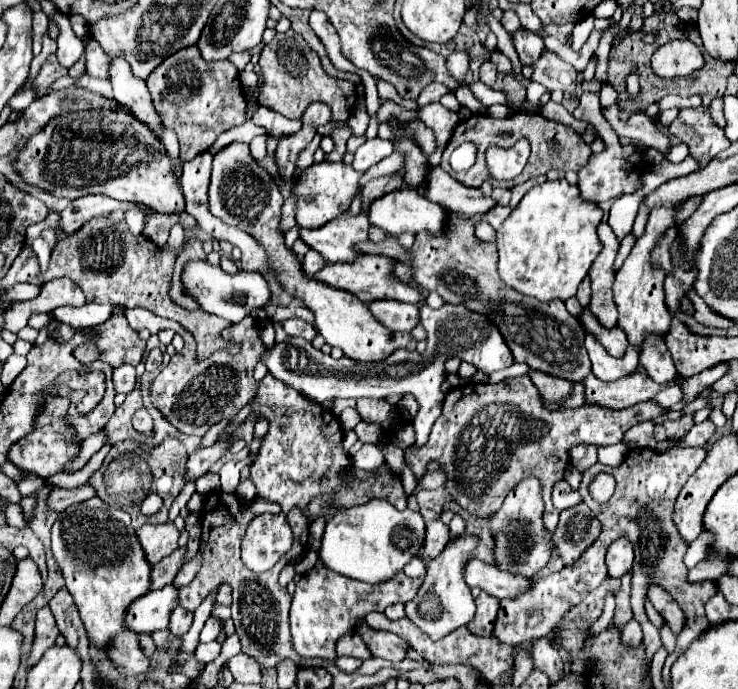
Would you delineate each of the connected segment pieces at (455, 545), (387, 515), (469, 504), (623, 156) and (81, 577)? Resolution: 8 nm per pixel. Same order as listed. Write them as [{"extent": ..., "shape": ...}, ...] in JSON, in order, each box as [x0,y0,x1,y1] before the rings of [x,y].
[{"extent":[406,536,478,640],"shape":[[[460,536],[460,538],[452,540],[450,544],[446,544],[446,548],[440,552],[440,556],[430,560],[428,576],[426,576],[422,588],[418,590],[416,598],[406,604],[406,618],[410,618],[432,640],[440,640],[446,634],[454,632],[456,628],[466,626],[474,616],[476,604],[470,594],[470,588],[464,582],[462,572],[464,572],[464,564],[470,560],[476,544],[478,542],[474,536]]]},{"extent":[318,500,424,584],"shape":[[[370,500],[362,506],[340,510],[336,516],[332,516],[326,522],[318,558],[322,560],[322,564],[328,570],[332,570],[336,574],[342,574],[346,578],[360,580],[360,582],[378,584],[378,582],[390,580],[398,570],[402,570],[404,564],[416,556],[416,548],[420,548],[422,542],[424,542],[424,520],[422,520],[420,512],[412,512],[408,508],[396,510],[392,504],[388,504],[384,500]]]},{"extent":[404,376,664,530],"shape":[[[528,376],[508,378],[500,384],[468,382],[452,388],[444,398],[442,414],[430,430],[430,438],[420,448],[404,452],[406,464],[420,482],[430,462],[438,462],[446,472],[448,494],[470,514],[488,518],[494,514],[506,494],[526,476],[538,476],[544,486],[544,524],[556,530],[558,510],[552,506],[552,486],[564,480],[570,464],[570,450],[580,444],[618,444],[624,432],[638,422],[664,414],[654,402],[640,402],[632,408],[612,410],[602,406],[580,406],[572,410],[548,410],[542,406],[540,394]]]},{"extent":[574,92,646,204],"shape":[[[584,92],[580,96],[580,104],[578,108],[574,110],[574,118],[576,120],[584,120],[588,122],[596,134],[604,140],[606,144],[606,150],[600,152],[600,154],[592,154],[590,156],[590,162],[588,166],[584,166],[578,176],[580,176],[580,182],[578,182],[578,188],[580,188],[580,198],[582,200],[588,200],[588,202],[594,202],[594,204],[600,204],[604,200],[614,200],[622,194],[632,194],[636,192],[642,182],[640,182],[640,176],[646,168],[644,164],[644,154],[646,154],[646,148],[642,144],[628,144],[628,146],[622,146],[616,132],[612,130],[612,126],[604,120],[602,112],[600,112],[600,102],[598,102],[598,94],[592,94],[592,92]]]},{"extent":[52,496,152,654],"shape":[[[98,496],[72,504],[72,508],[58,514],[52,526],[52,552],[64,572],[66,588],[70,586],[88,638],[104,654],[108,640],[126,630],[124,614],[130,602],[144,596],[150,586],[152,566],[144,558],[136,532],[130,526],[130,516],[120,508],[108,506]]]}]

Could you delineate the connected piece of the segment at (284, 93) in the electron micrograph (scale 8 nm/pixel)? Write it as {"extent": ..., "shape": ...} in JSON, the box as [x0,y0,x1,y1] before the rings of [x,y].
{"extent":[260,30,356,140],"shape":[[[292,30],[284,34],[276,34],[270,44],[264,46],[262,56],[260,56],[260,68],[262,68],[262,94],[260,94],[260,104],[286,116],[286,118],[300,118],[304,110],[312,102],[322,102],[330,106],[332,110],[332,122],[336,122],[336,128],[330,132],[332,140],[338,138],[350,138],[352,130],[346,126],[348,118],[356,110],[356,86],[348,80],[338,80],[328,76],[322,66],[318,54],[304,42],[304,38]]]}

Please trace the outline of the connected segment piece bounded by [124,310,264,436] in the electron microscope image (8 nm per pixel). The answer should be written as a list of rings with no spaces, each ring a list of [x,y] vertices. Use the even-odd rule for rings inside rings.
[[[124,310],[124,316],[128,318],[130,326],[134,330],[150,330],[150,332],[160,332],[164,328],[172,328],[176,334],[180,334],[186,342],[184,350],[172,358],[172,362],[162,368],[152,380],[150,380],[150,398],[152,404],[160,410],[164,416],[182,434],[194,434],[194,436],[204,436],[206,430],[214,424],[218,424],[222,418],[232,418],[238,414],[240,408],[244,408],[252,396],[258,390],[258,382],[252,378],[254,366],[260,360],[260,354],[264,352],[264,344],[258,336],[258,322],[252,318],[244,318],[238,324],[232,324],[221,332],[222,338],[232,340],[242,346],[240,354],[232,356],[228,352],[214,352],[208,360],[196,362],[196,340],[192,334],[182,328],[180,324],[172,320],[162,320],[154,316],[148,310]]]

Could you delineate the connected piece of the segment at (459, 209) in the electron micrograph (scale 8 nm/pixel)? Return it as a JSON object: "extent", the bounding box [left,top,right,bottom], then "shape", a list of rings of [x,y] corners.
{"extent":[424,168,496,218],"shape":[[[430,168],[430,184],[424,190],[424,196],[428,196],[432,202],[442,204],[444,208],[450,208],[452,212],[472,218],[482,216],[492,206],[496,206],[496,200],[492,196],[484,196],[480,188],[468,188],[462,182],[454,180],[450,174],[446,174],[442,168]]]}

